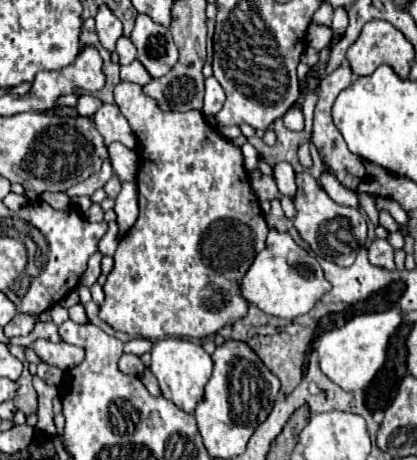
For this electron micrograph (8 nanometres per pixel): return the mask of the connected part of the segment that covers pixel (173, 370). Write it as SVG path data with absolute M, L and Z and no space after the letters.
M167 338L155 342L151 356L153 362L149 370L155 374L159 382L161 396L175 402L181 410L191 414L195 406L203 400L203 388L211 378L211 370L213 370L211 356L199 344L193 344L191 340L179 340L179 338Z

